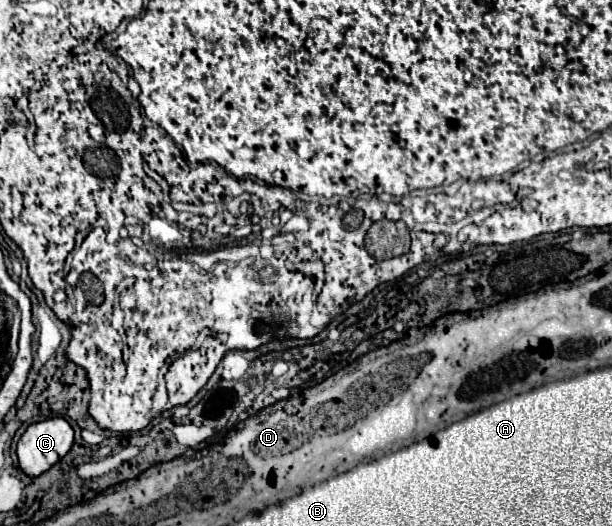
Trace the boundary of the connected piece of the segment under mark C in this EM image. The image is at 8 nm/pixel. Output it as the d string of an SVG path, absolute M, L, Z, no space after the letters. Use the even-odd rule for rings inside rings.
M62 417L32 423L18 441L20 469L28 477L38 477L56 465L72 447L74 431Z

